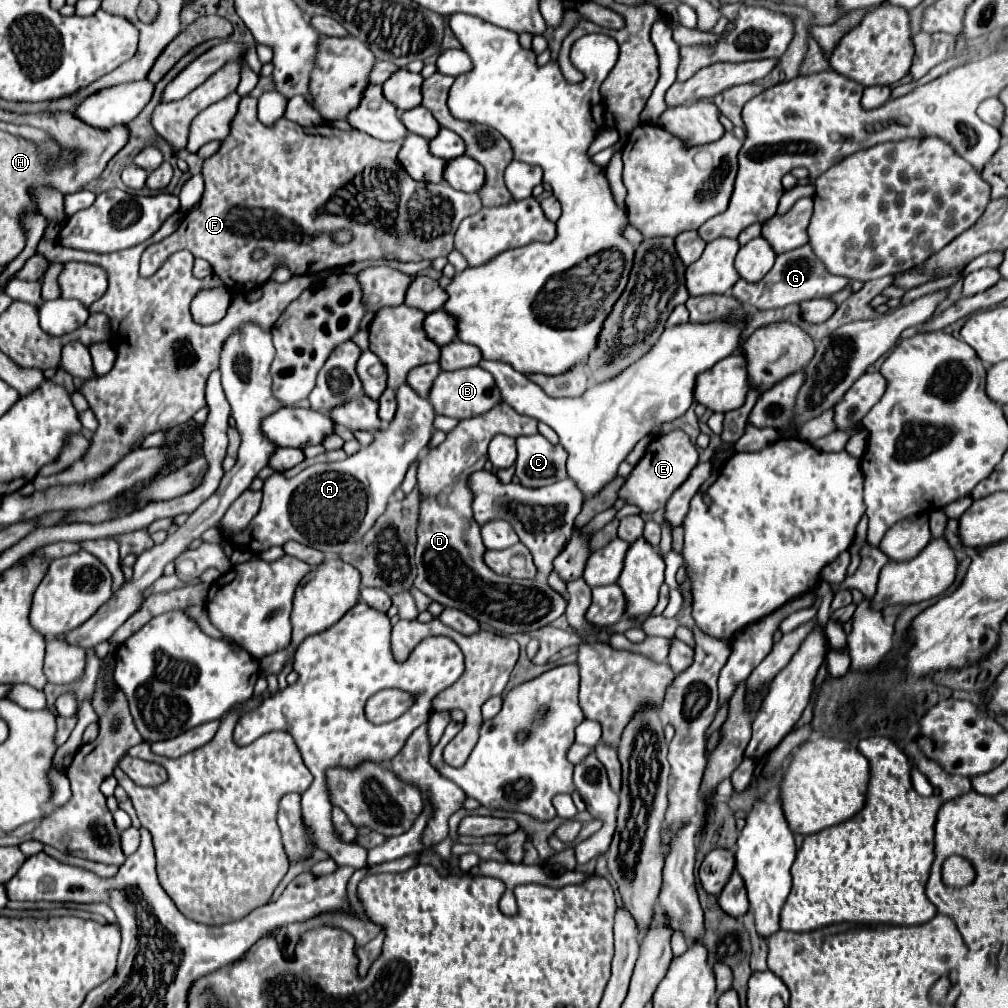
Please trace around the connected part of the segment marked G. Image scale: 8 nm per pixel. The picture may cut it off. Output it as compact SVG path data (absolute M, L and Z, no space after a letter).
M806 244L806 246L778 254L772 270L760 282L750 284L746 280L738 280L732 288L732 296L740 300L740 304L748 304L758 310L770 310L770 308L784 308L788 304L800 304L804 300L830 298L832 294L840 292L848 284L850 284L850 278L830 274L812 252L812 246Z

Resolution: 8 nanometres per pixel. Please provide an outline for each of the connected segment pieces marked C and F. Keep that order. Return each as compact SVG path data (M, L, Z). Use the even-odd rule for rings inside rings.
M542 434L516 438L518 458L514 476L526 488L540 488L568 478L568 452L560 444L550 444Z
M252 96L240 100L238 112L230 122L230 134L222 140L220 150L204 160L202 176L206 190L200 204L182 218L180 228L172 236L146 248L140 262L142 276L152 276L170 254L184 248L208 260L224 286L240 294L268 282L272 272L282 264L290 274L320 274L324 270L344 268L352 262L378 258L396 262L434 260L438 256L448 256L454 248L452 240L458 224L482 208L478 194L458 192L446 182L432 184L414 180L402 172L396 160L400 142L382 142L358 130L340 130L326 124L302 128L286 118L264 126L256 116L256 102L258 100ZM338 230L350 230L352 240L346 244L334 242L332 234ZM254 250L264 250L266 258L254 260Z

